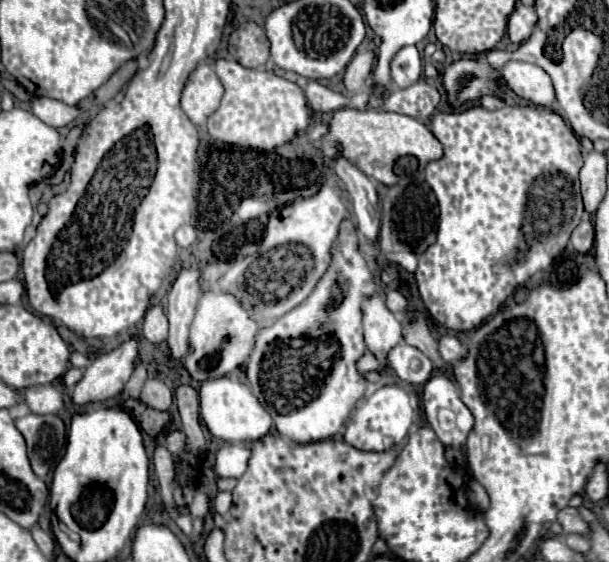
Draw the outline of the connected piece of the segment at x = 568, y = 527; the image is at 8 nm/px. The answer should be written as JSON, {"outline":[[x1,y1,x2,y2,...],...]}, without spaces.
{"outline":[[565,507,565,509,561,509,561,513,557,515,557,521,563,525,563,533,565,533,565,535,569,535,569,533,589,535,589,533,591,533,589,523,583,521,583,517,579,515,579,511,573,509,573,507]]}

